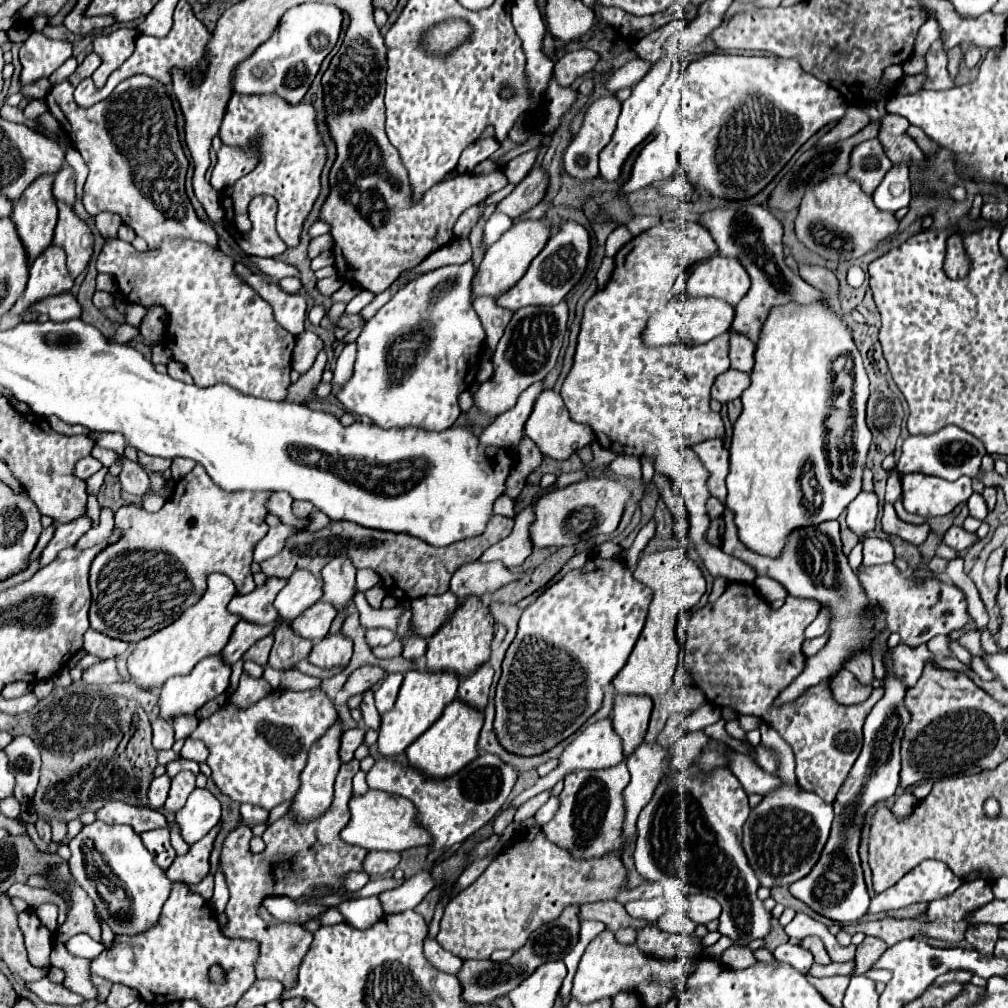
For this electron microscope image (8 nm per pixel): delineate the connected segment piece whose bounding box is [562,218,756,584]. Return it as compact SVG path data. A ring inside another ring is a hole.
M679 218L661 220L624 244L614 256L610 282L586 302L574 366L564 380L562 398L570 418L588 424L602 448L636 458L654 458L654 468L672 478L690 512L690 540L696 544L712 576L752 584L756 578L754 568L724 554L704 538L710 526L706 512L706 502L710 498L706 486L708 470L704 470L704 464L692 450L696 442L724 438L724 422L710 410L710 388L716 376L730 368L724 336L700 346L670 344L650 348L642 340L648 318L664 304L676 278L717 250L706 228ZM656 238L662 242L656 242Z

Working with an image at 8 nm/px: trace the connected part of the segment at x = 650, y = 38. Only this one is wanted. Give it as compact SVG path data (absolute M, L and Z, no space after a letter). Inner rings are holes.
M676 20L676 22L670 22L654 32L650 32L648 36L644 36L642 40L638 40L634 44L634 50L638 52L638 56L650 64L658 62L662 58L662 50L664 50L664 42L678 30L684 30L684 26L688 26L688 22L682 22L682 20Z

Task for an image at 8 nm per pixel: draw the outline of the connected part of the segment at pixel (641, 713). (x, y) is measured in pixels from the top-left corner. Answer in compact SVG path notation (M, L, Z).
M614 696L612 708L612 726L616 734L622 738L624 756L628 758L644 740L648 730L648 720L652 712L652 698L650 696Z

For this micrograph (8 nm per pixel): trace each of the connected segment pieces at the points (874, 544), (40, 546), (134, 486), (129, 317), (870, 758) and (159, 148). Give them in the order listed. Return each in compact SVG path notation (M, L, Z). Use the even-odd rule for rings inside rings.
M868 536L866 540L862 540L862 544L864 544L862 566L878 566L878 564L894 562L894 548L888 540Z
M52 524L52 526L49 526L48 528L43 529L38 542L29 558L28 566L38 558L38 556L41 554L42 550L47 546L48 542L52 539L55 531L55 526Z
M124 458L124 466L120 472L120 482L122 488L130 494L146 494L150 490L150 476L148 472L138 464L138 462L130 462L128 458Z
M126 303L126 314L124 316L125 322L135 326L137 329L140 327L142 318L146 314L146 309L138 304Z
M888 672L884 680L884 696L872 708L864 724L864 746L854 762L848 778L844 780L836 800L834 800L834 822L828 844L816 864L816 868L802 880L790 886L790 894L810 906L824 918L836 922L856 922L860 920L870 906L870 896L862 878L858 844L860 844L860 828L864 822L864 814L870 806L880 800L894 796L900 782L900 740L906 724L910 722L910 714L904 706L904 694L908 686L894 672Z
M96 53L88 54L76 72L52 86L46 96L52 116L56 120L60 118L64 134L90 168L82 198L86 212L90 216L104 210L116 212L150 248L156 248L164 236L184 236L216 246L216 230L196 216L184 192L190 160L176 130L176 112L166 86L150 76L132 76L120 82L110 98L92 108L76 106L74 90L83 79L91 77L100 64Z

